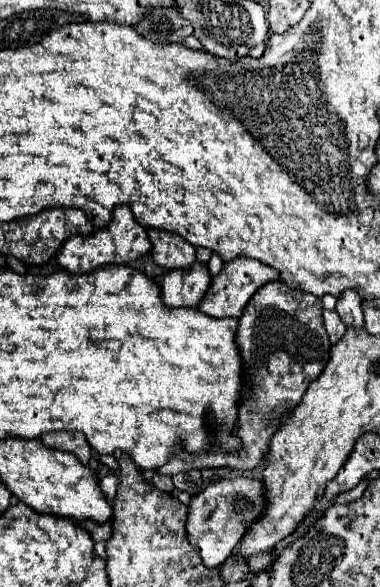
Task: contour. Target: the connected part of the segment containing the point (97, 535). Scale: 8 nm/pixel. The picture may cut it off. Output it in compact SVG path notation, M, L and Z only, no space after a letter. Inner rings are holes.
M87 520L84 522L85 529L91 534L91 537L95 542L107 541L112 534L112 522L111 520L100 525L93 521Z

